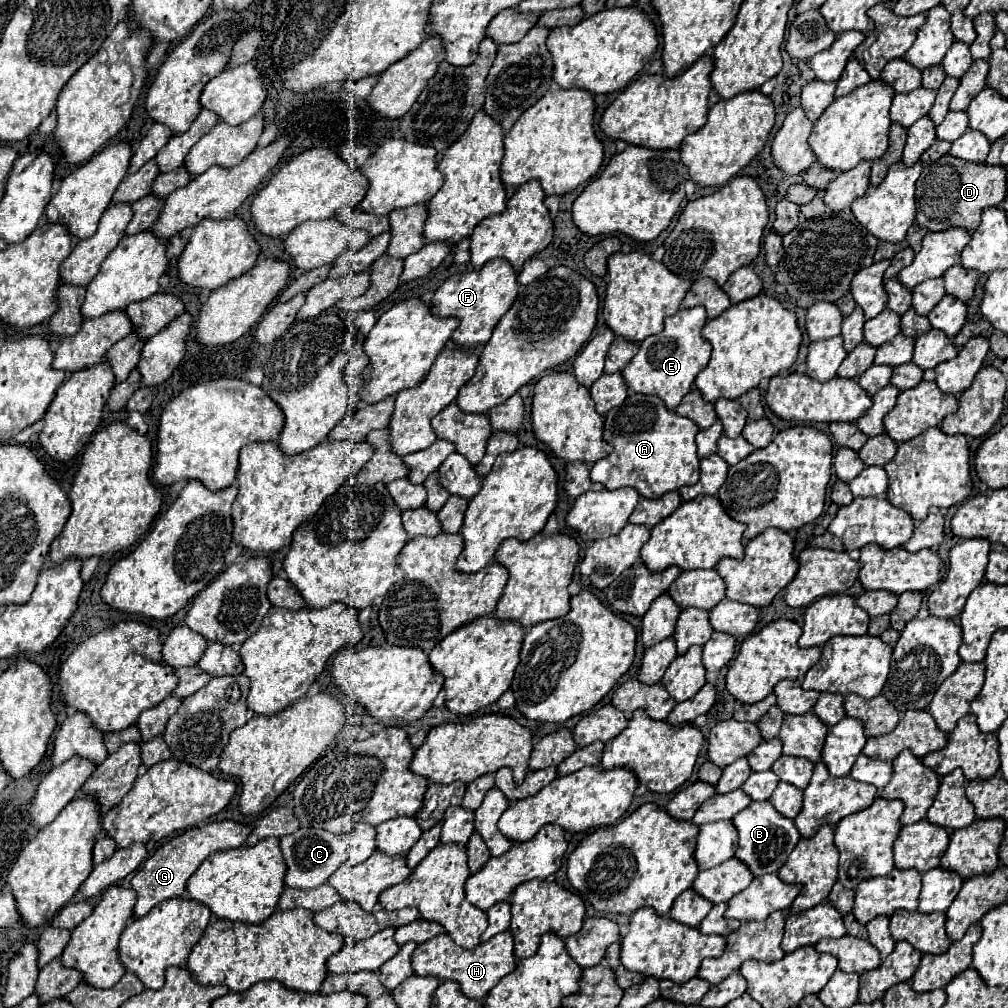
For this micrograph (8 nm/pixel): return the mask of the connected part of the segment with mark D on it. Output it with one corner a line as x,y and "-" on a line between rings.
944,155
932,165
924,165
916,183
916,223
932,231
944,231
952,227
974,231
980,225
982,211
986,207
998,207
1004,201
1004,179
1004,167
988,167
984,163
974,165
964,163
962,159
952,159
952,155

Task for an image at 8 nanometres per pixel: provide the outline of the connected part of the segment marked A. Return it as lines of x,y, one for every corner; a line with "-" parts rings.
632,393
604,419
604,441
614,449
608,457
594,463
590,481
604,485
608,491
632,487
646,499
660,499
668,491
694,485
700,477
700,459
694,441
698,431
690,419
668,411
660,397

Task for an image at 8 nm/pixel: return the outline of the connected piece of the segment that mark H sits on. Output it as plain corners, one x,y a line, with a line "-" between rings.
510,931
498,933
494,935
490,941
480,943
476,949
466,951
462,947
456,947
456,943
452,943
448,939
448,935
438,935
434,939
430,939
428,943
416,947
414,955
412,955
412,969
414,975
420,977
436,977
440,981
456,981
460,985
460,991
474,1001
482,1001
488,991
508,973
514,971
516,967
516,959
514,959
514,941

